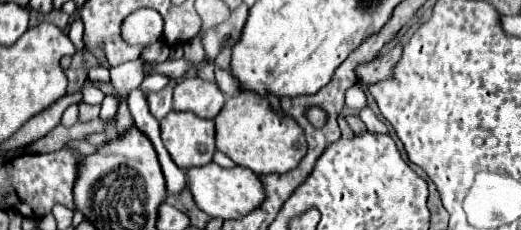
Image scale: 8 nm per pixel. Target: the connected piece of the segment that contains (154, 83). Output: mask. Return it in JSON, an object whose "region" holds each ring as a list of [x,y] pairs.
{"region":[[[154,73],[151,75],[147,75],[144,78],[141,84],[141,89],[145,93],[149,91],[159,91],[163,89],[168,82],[169,78],[166,75],[161,75],[160,73]]]}

